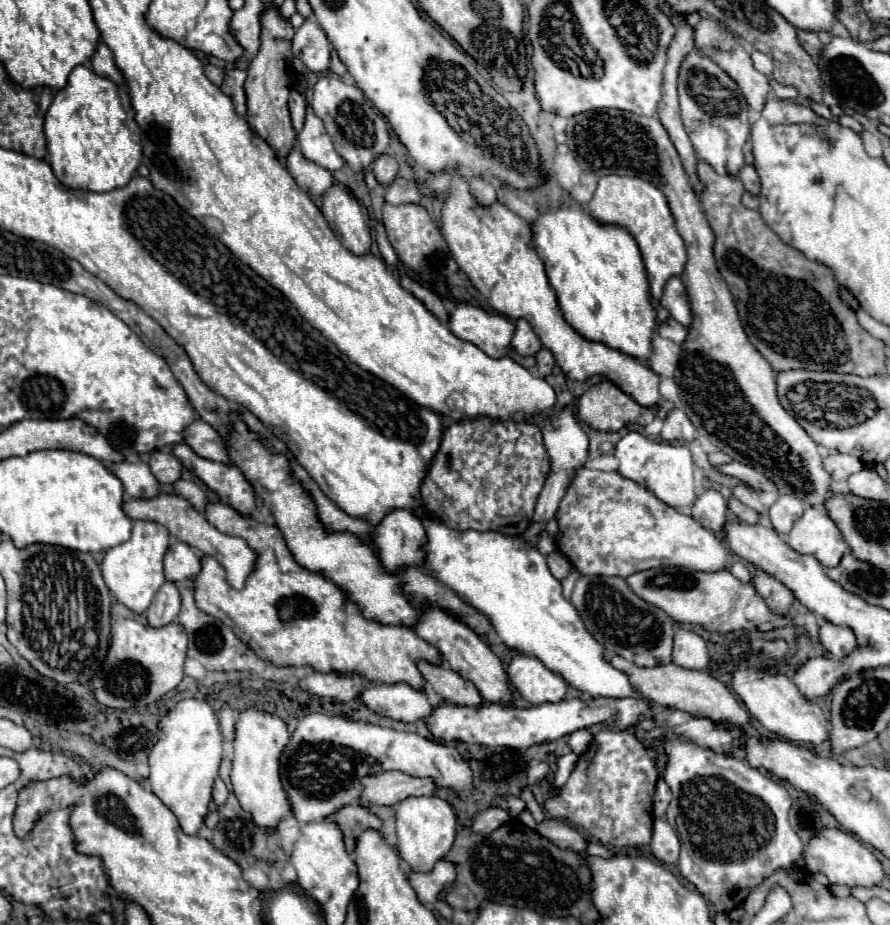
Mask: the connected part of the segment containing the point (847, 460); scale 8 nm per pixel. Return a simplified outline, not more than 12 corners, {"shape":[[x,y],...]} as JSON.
{"shape":[[854,455],[824,457],[824,469],[834,481],[846,481],[864,469]]}

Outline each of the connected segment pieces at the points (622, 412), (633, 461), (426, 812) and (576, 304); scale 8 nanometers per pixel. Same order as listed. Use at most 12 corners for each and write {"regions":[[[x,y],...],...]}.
{"regions":[[[612,381],[578,399],[578,419],[598,431],[648,425],[656,407],[638,405]],[[630,431],[616,443],[622,477],[666,505],[696,501],[686,445]],[[440,797],[396,805],[398,851],[428,871],[452,847],[456,813]],[[576,203],[532,223],[564,319],[648,359],[656,311],[634,237]]]}

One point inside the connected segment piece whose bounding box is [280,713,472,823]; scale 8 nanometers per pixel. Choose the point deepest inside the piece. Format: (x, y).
(327, 755)

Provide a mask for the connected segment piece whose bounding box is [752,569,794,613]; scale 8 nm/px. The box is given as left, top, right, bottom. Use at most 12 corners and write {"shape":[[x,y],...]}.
{"shape":[[756,569],[756,591],[778,613],[786,613],[794,595],[778,579]]}

